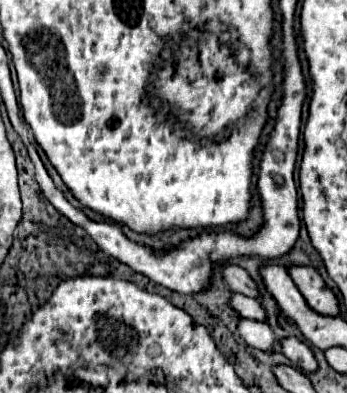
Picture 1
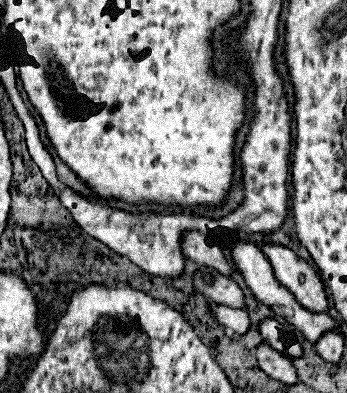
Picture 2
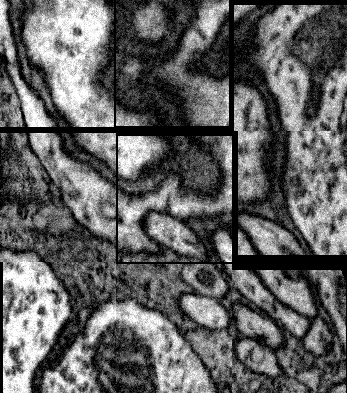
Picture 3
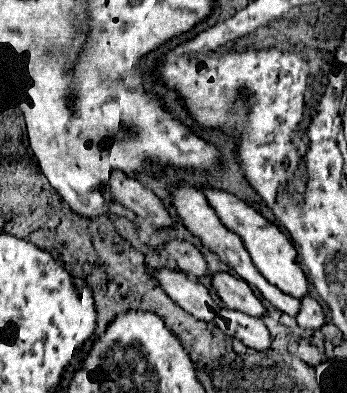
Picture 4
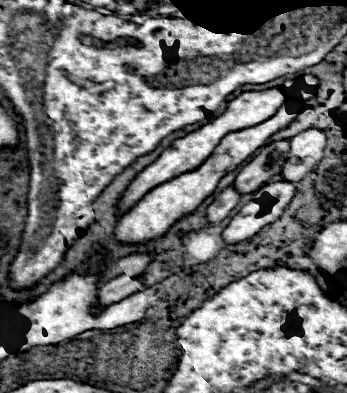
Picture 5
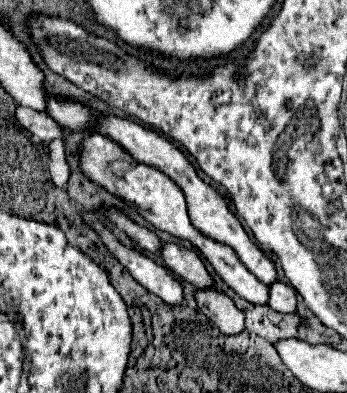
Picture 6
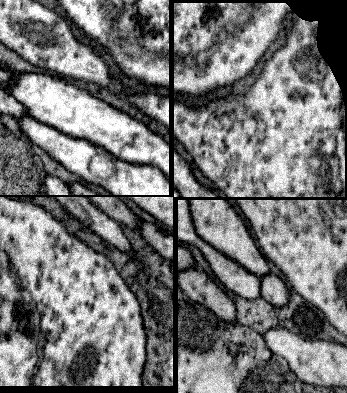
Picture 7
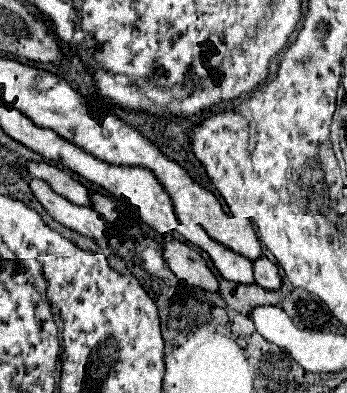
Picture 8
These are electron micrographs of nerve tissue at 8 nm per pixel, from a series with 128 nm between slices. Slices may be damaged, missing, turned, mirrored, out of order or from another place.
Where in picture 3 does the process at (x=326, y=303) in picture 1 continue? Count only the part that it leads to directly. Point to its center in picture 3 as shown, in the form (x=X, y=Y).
(x=280, y=248)

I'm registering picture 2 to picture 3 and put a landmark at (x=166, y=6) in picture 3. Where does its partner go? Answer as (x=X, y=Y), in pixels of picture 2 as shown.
(x=169, y=11)

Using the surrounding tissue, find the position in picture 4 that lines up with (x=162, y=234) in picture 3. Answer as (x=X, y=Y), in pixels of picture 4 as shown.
(x=162, y=222)

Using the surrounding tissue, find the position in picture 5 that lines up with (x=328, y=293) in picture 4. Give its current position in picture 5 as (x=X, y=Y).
(x=294, y=55)

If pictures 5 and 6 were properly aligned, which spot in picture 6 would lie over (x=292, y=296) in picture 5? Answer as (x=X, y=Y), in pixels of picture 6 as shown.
(x=87, y=333)

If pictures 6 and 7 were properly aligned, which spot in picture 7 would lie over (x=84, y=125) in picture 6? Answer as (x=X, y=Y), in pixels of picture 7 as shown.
(x=79, y=123)

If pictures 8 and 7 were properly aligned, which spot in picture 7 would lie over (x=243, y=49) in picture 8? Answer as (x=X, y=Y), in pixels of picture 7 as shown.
(x=250, y=51)

